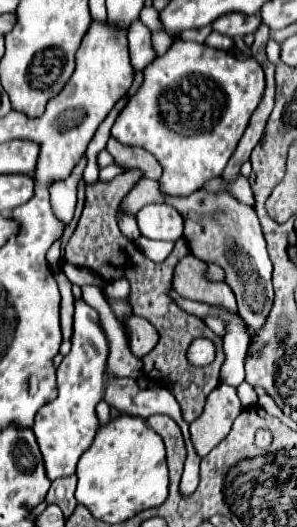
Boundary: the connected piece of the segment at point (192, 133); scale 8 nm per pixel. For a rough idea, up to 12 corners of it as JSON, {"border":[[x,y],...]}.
{"border":[[175,40],[111,134],[187,196],[265,92],[255,58]]}

